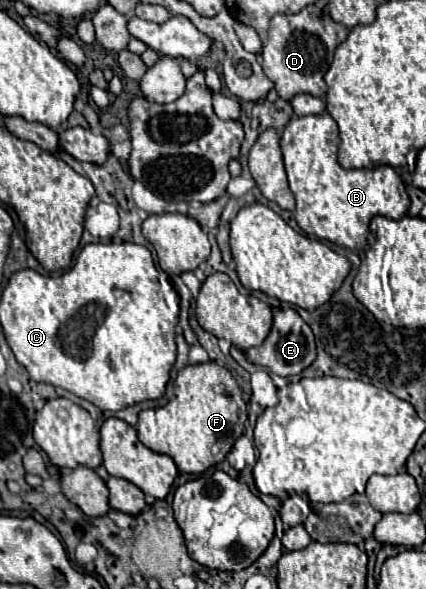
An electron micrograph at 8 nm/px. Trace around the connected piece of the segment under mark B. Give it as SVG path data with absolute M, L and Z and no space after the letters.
M328 112L318 114L318 116L294 116L294 120L290 120L290 124L284 128L282 156L284 156L284 164L286 164L290 190L296 198L294 218L296 218L298 226L308 234L314 234L322 240L330 240L332 244L338 244L338 246L346 246L350 250L362 250L362 248L366 248L370 220L378 214L392 218L392 220L406 216L406 212L410 208L410 198L404 190L402 178L390 166L380 166L380 168L372 168L372 170L342 168L336 158L338 146L340 146L338 126Z

